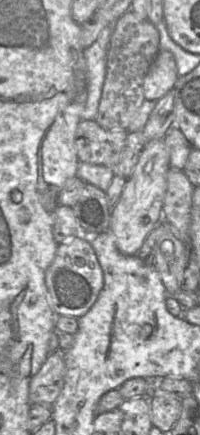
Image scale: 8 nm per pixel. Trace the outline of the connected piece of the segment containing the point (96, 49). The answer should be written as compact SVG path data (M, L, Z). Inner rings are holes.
M113 24L105 27L97 39L84 49L88 72L88 97L82 111L81 120L95 120L106 76L106 56Z

